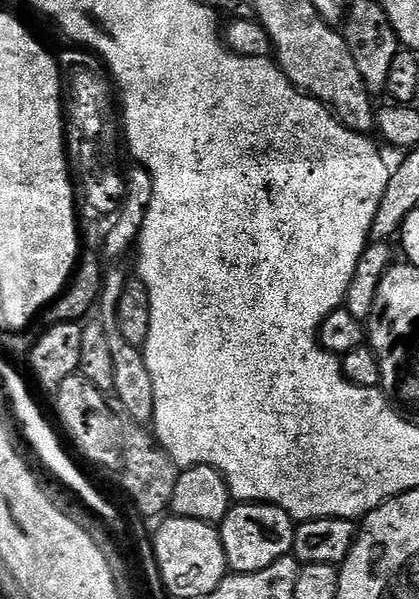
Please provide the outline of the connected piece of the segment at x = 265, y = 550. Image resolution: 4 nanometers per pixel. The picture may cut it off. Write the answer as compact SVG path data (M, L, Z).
M236 503L218 525L229 572L258 573L258 569L266 569L282 556L292 554L296 524L286 509L273 503Z

